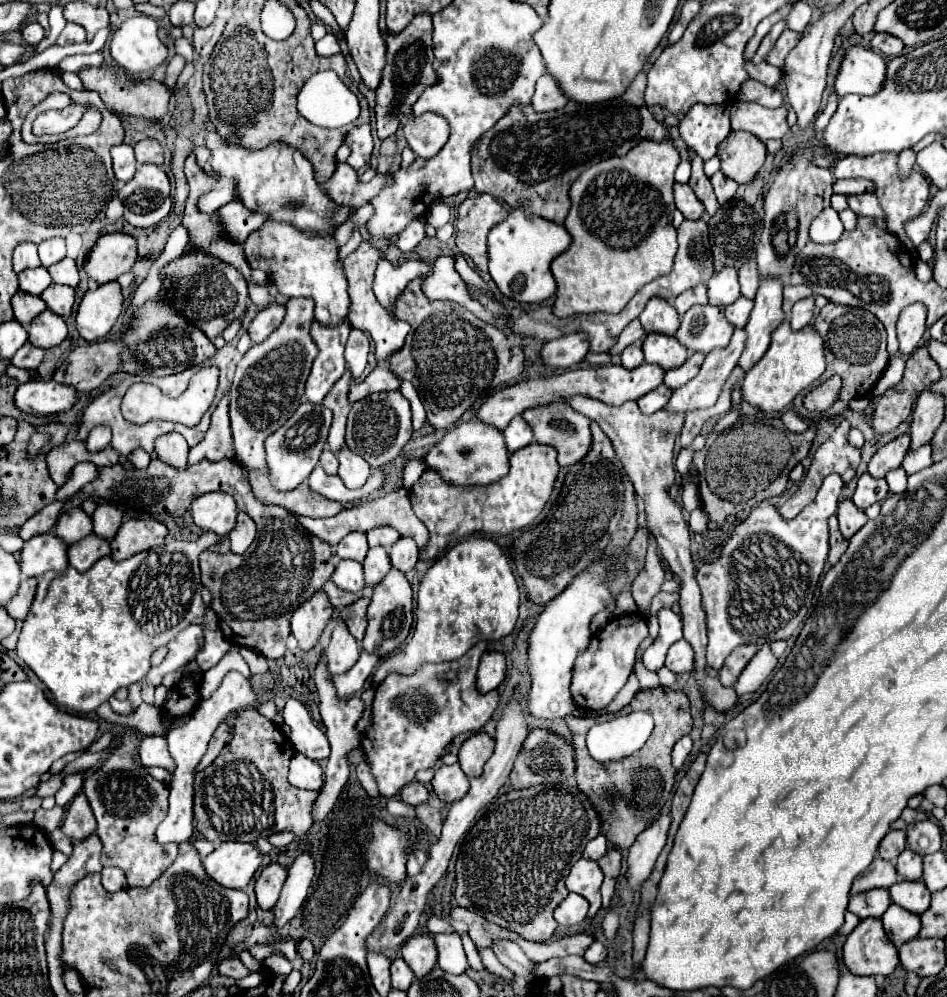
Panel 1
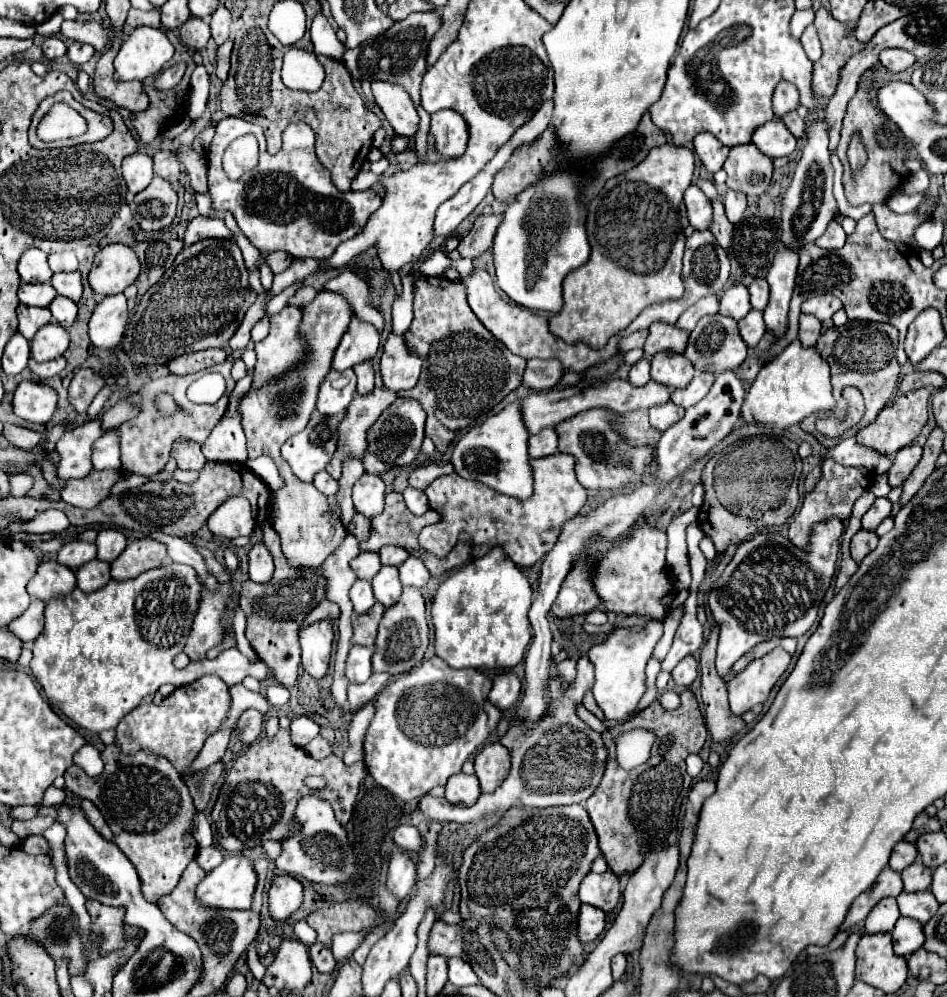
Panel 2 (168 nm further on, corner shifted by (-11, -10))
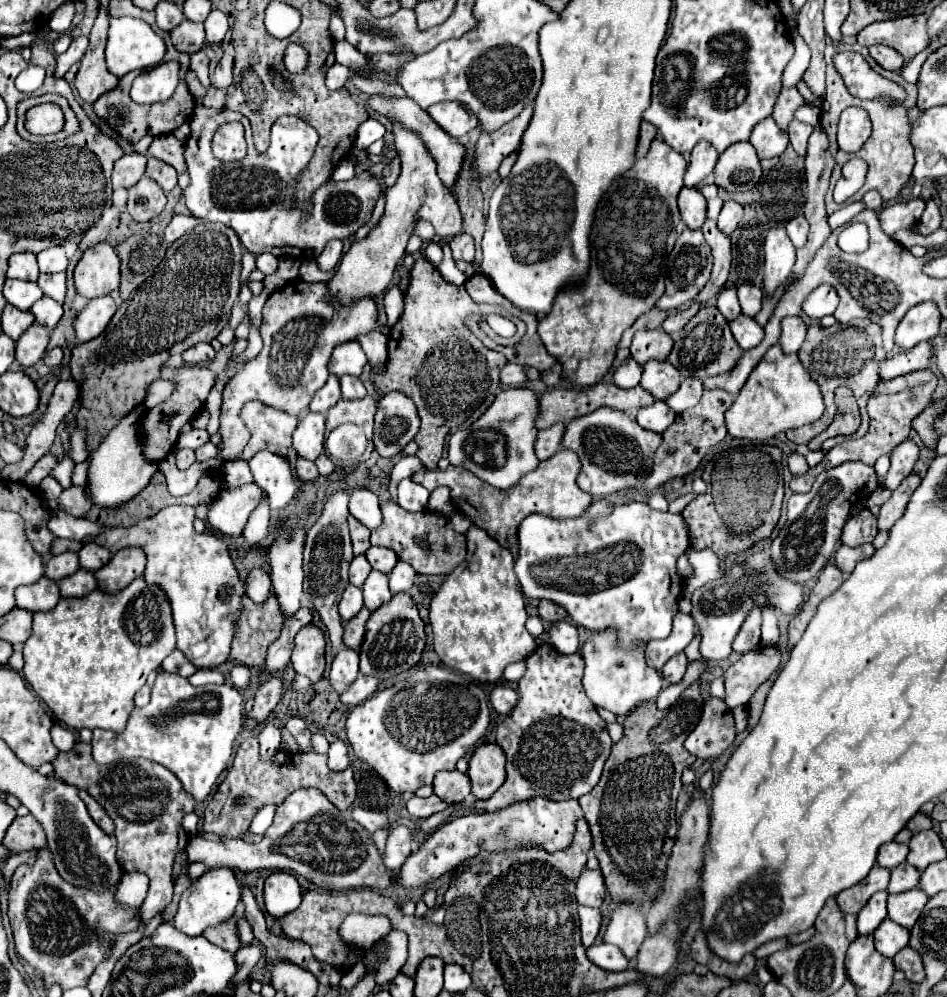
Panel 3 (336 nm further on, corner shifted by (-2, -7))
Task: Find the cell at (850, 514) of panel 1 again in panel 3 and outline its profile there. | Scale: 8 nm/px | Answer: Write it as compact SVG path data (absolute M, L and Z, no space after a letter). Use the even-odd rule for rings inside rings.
M840 544L840 548L836 550L836 556L834 556L834 564L844 574L852 574L852 568L856 568L856 564L862 562L862 560L872 558L872 554L874 554L872 544L862 544L858 548L850 548L850 546Z

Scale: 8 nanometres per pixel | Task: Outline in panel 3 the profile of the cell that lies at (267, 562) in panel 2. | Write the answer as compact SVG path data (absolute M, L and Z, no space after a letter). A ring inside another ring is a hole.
M252 570L250 576L246 578L246 592L248 596L256 602L262 604L268 600L272 590L272 582L270 582L270 574L264 570Z

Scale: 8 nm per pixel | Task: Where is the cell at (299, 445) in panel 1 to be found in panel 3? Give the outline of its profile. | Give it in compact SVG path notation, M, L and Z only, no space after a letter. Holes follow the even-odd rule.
M308 412L294 432L294 450L308 458L316 460L324 452L324 416Z

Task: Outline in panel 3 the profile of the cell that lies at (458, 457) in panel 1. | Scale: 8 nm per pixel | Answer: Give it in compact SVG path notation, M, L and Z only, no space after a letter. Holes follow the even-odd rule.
M508 388L502 390L492 406L466 430L454 432L448 442L448 460L454 466L468 468L480 480L496 486L510 488L520 480L522 474L532 472L536 464L540 464L534 442L538 436L536 428L536 412L538 412L538 394L528 388Z

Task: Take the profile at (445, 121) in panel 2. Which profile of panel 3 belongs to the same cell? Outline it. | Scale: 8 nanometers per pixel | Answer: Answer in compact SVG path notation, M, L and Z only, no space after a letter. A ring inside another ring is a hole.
M438 102L428 108L428 114L454 138L460 138L478 126L476 116L460 102Z

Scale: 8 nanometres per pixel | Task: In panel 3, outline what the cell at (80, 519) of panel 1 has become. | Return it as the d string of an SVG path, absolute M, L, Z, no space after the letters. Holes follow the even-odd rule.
M64 552L64 554L58 554L58 556L50 558L50 562L46 564L46 576L54 582L60 582L62 578L70 576L78 568L80 568L78 566L78 554Z

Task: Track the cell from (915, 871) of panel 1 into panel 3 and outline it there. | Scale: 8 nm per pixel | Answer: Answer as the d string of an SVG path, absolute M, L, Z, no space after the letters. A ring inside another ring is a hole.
M908 862L898 864L896 868L892 868L892 878L888 884L888 892L890 894L900 894L906 890L912 890L918 886L920 880L920 872L916 868L912 868Z

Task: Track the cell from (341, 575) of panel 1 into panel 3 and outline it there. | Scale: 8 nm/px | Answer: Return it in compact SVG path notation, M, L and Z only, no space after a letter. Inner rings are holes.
M348 586L346 590L344 590L344 594L342 594L342 600L338 602L338 614L340 614L340 618L344 620L344 622L348 622L348 620L352 620L352 616L356 616L358 612L360 612L360 608L362 608L364 604L362 604L362 590L358 588L358 586Z

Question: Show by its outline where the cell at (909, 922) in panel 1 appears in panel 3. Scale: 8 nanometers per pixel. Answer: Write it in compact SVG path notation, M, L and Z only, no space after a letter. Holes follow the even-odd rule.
M886 918L876 930L874 930L874 944L876 944L876 950L882 954L882 956L888 956L888 958L894 958L894 954L908 946L908 938L910 938L910 932L906 928L902 928L900 924L892 922L890 918Z

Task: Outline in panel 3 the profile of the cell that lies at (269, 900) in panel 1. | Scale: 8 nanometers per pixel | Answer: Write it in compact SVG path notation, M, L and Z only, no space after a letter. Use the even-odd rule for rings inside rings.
M274 872L264 882L266 910L274 918L282 918L296 910L302 902L302 890L298 894L298 880L288 872Z

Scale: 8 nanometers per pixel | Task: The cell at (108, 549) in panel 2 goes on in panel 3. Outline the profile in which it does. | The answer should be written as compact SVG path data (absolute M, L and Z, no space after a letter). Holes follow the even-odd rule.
M90 542L90 544L82 546L82 550L78 552L78 558L80 558L80 568L96 572L112 558L112 554L106 548Z

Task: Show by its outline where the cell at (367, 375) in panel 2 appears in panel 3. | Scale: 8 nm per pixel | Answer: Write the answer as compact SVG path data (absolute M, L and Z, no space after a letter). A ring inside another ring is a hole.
M342 376L340 388L342 388L342 398L348 398L348 400L356 400L356 398L366 396L366 388L360 382L360 378L356 378L356 376Z

